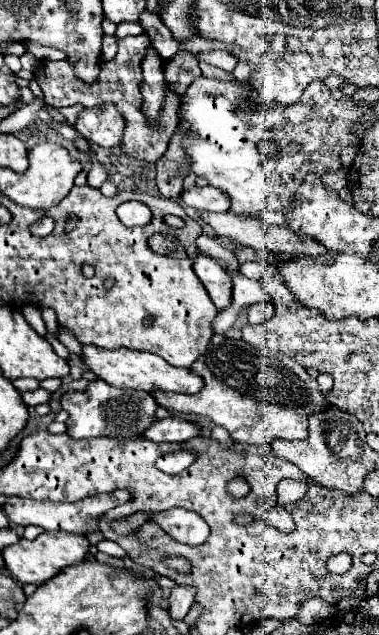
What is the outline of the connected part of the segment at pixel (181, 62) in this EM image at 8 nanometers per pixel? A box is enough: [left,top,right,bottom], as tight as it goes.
[164,50,201,100]

